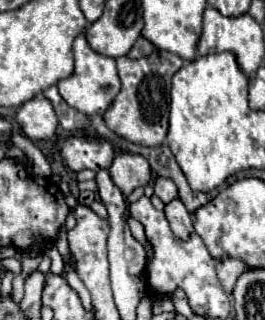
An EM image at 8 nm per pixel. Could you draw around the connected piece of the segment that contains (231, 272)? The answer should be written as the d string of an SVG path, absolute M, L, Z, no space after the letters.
M223 259L223 261L219 261L217 277L221 281L221 289L227 295L231 295L231 291L235 287L235 281L243 273L243 269L245 269L245 265L241 261L237 261L237 259Z

